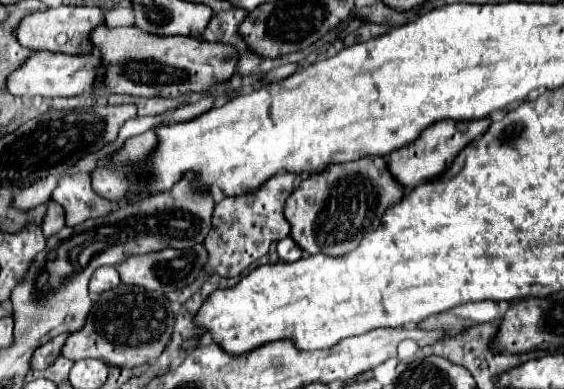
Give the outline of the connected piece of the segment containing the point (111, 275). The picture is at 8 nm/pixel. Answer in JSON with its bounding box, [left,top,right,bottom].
[90,267,120,295]

